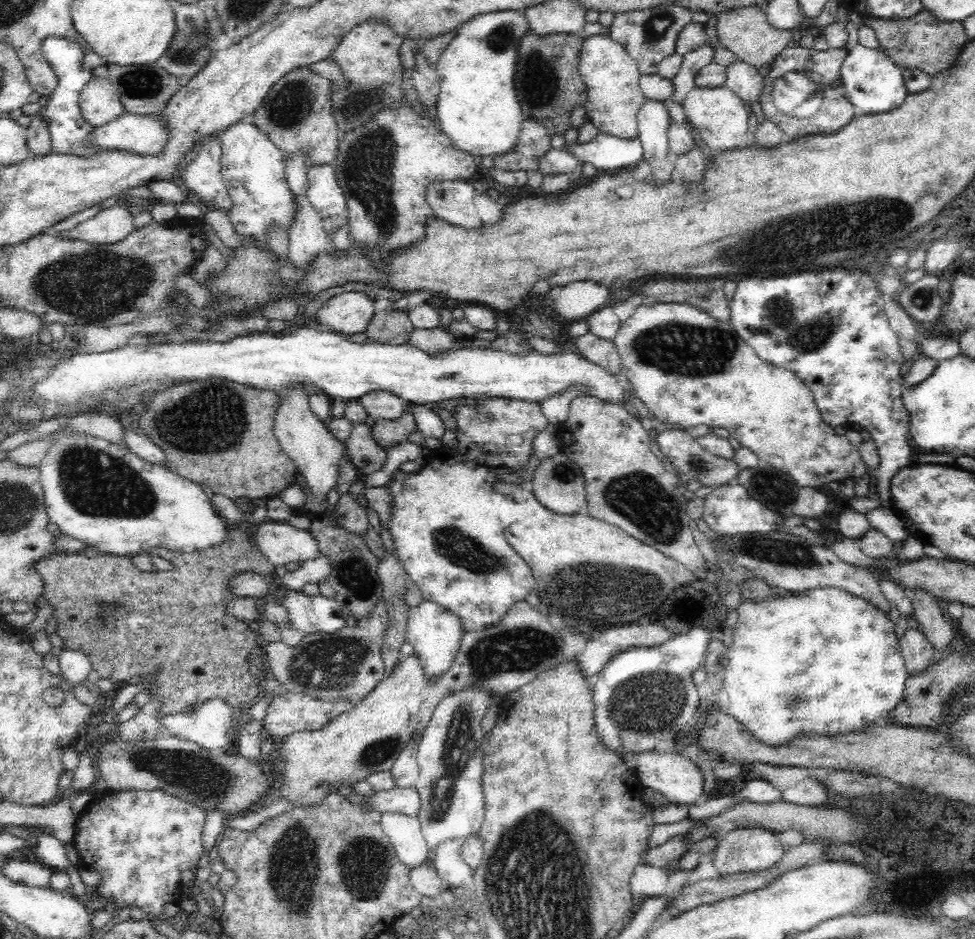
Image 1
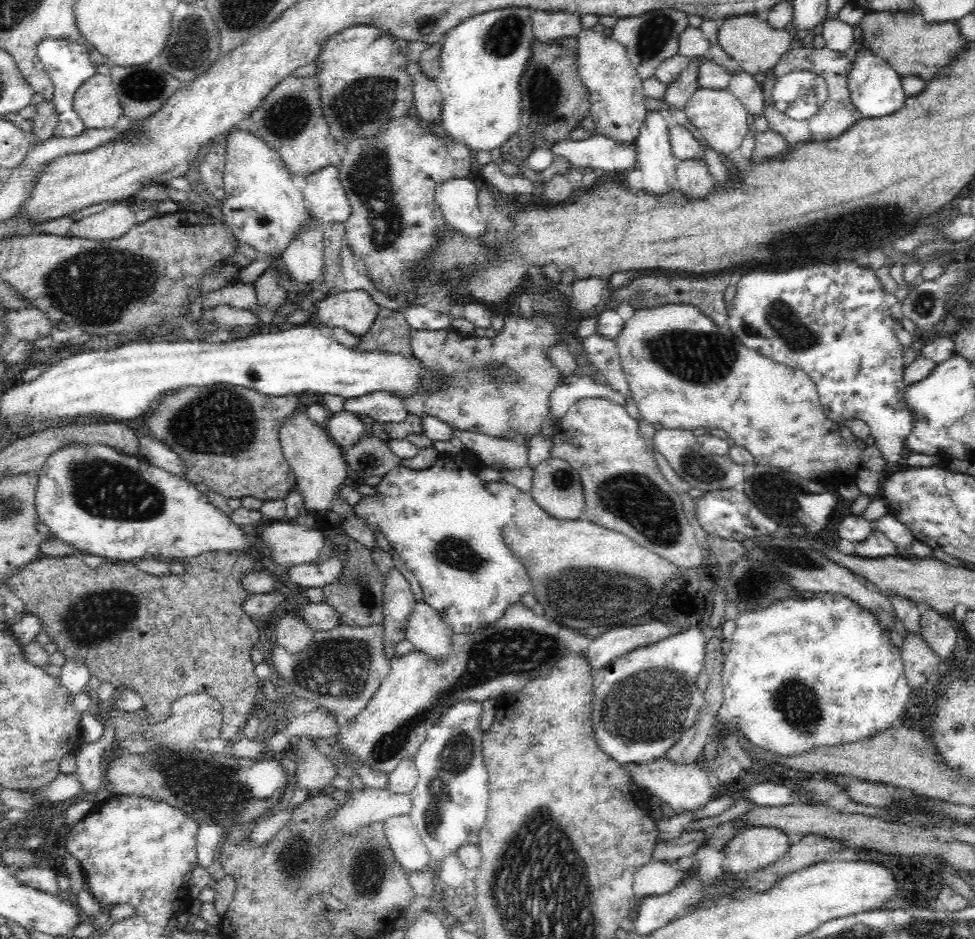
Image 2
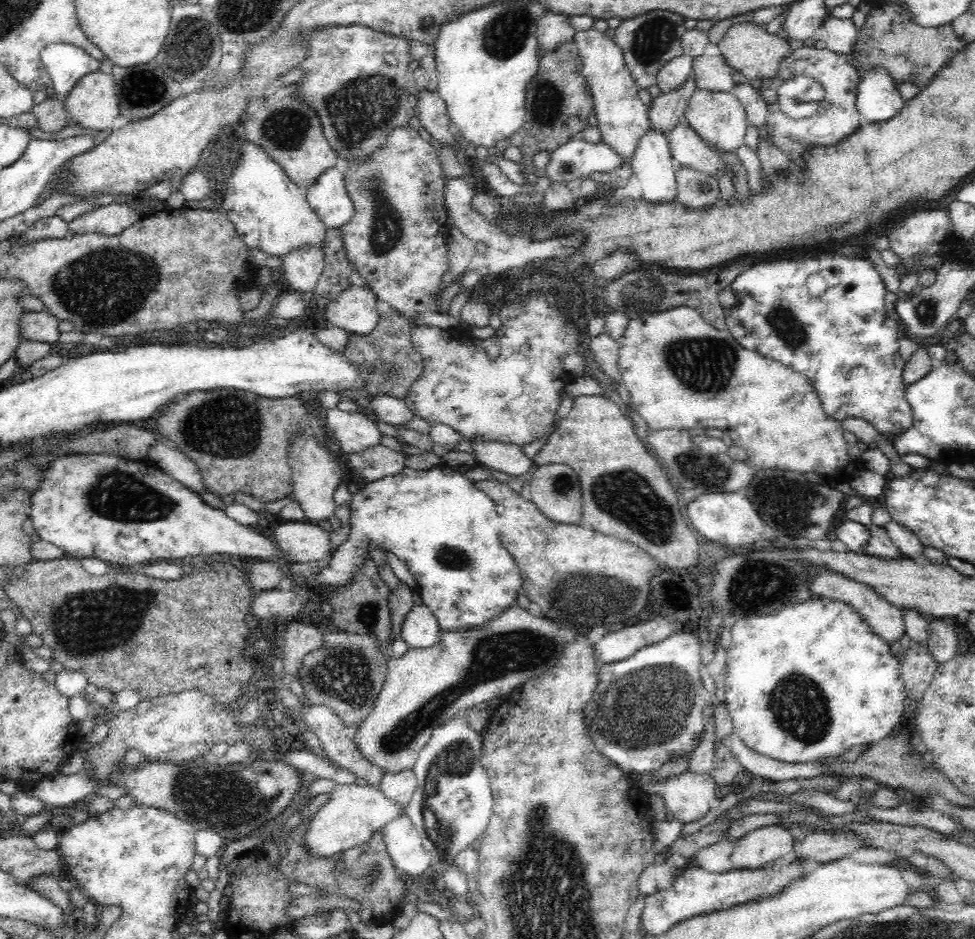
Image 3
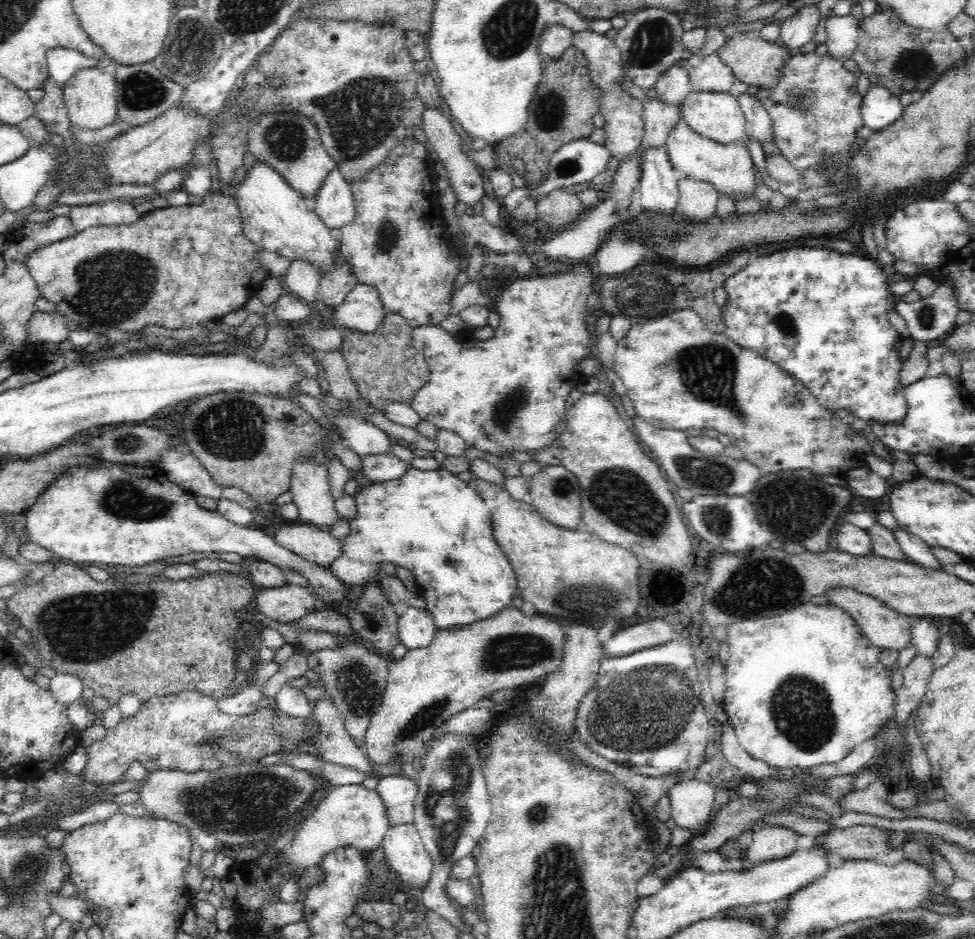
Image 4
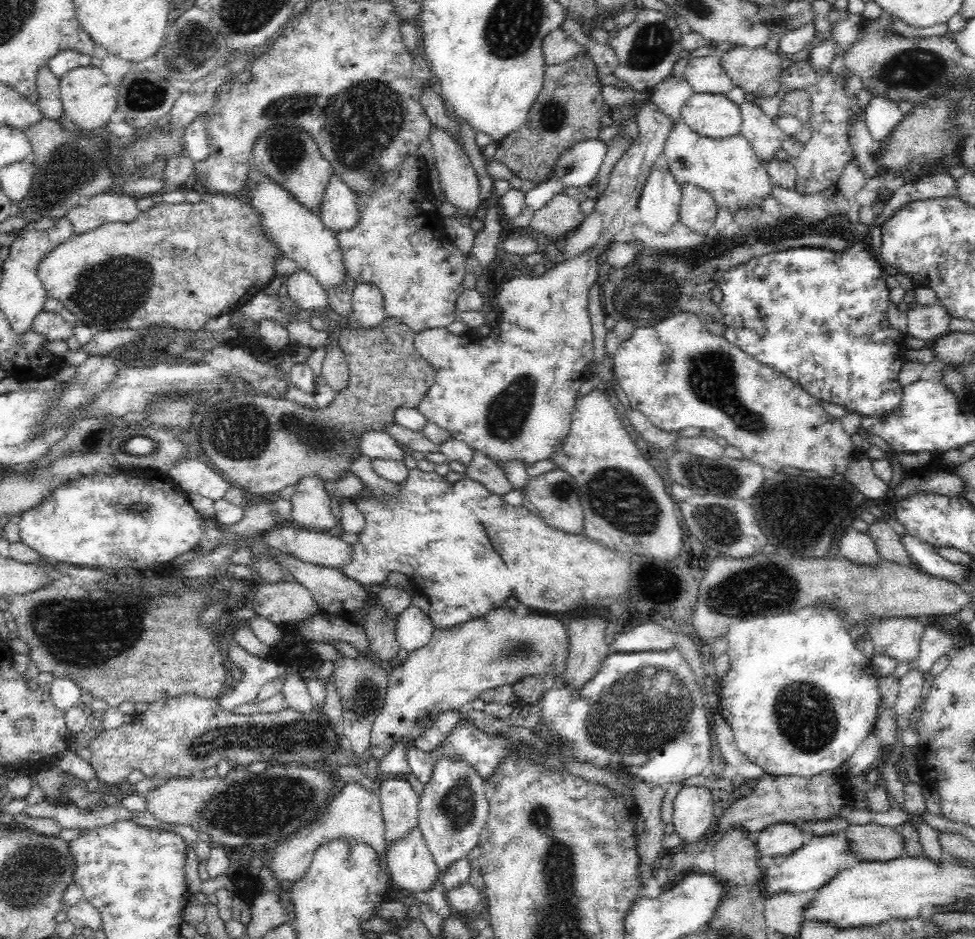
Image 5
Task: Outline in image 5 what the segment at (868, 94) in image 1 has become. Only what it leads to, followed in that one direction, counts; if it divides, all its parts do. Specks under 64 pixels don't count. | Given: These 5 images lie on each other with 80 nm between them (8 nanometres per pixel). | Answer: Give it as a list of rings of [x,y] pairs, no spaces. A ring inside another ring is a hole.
[[[872,97],[865,112],[865,123],[875,143],[884,143],[900,124],[903,113],[895,101],[887,97]]]

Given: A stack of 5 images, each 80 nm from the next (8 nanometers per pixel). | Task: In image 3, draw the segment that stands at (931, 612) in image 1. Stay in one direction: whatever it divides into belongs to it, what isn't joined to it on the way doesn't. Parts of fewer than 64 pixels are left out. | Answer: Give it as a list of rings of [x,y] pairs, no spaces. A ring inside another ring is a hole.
[[[932,618],[929,622],[927,649],[939,665],[952,660],[957,654],[958,638],[952,624]]]

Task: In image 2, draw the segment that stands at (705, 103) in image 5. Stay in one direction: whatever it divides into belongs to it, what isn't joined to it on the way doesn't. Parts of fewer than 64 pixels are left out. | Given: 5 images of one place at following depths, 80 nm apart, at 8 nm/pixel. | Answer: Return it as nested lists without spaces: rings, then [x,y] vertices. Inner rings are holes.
[[[698,88],[688,99],[685,113],[702,138],[719,154],[736,155],[737,150],[748,131],[748,113],[744,105],[728,89]]]

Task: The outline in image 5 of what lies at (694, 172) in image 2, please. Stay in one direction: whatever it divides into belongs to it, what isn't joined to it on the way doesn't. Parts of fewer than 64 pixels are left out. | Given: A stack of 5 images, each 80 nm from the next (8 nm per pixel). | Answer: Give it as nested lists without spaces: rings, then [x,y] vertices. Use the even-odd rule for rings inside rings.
[[[690,184],[681,186],[679,220],[684,226],[701,237],[709,237],[712,232],[715,233],[717,212],[718,207],[710,193]]]

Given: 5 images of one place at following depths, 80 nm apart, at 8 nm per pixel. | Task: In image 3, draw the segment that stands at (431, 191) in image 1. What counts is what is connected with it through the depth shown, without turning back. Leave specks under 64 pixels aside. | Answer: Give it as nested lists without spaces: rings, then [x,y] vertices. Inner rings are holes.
[[[457,177],[446,183],[445,201],[449,206],[449,220],[453,222],[453,227],[460,229],[474,244],[484,242],[488,246],[508,250],[510,236],[502,234],[502,230],[500,236],[494,236],[494,223],[490,223],[470,207],[472,197],[472,187],[468,183],[462,183],[462,179]]]

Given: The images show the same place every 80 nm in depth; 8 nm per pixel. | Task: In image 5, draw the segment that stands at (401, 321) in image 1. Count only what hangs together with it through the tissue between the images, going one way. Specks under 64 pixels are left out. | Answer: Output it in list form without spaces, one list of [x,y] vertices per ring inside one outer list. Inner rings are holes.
[[[386,317],[382,324],[368,329],[341,325],[337,335],[340,350],[344,351],[348,363],[349,378],[346,388],[336,392],[326,408],[310,408],[286,398],[274,400],[270,394],[238,394],[238,406],[222,400],[204,416],[200,428],[202,452],[230,484],[240,484],[254,496],[264,496],[296,484],[300,477],[313,474],[323,482],[342,479],[350,473],[352,463],[364,455],[357,448],[359,438],[365,432],[387,432],[388,427],[398,425],[394,414],[398,407],[417,408],[435,381],[434,368],[415,349],[415,332],[400,319]]]

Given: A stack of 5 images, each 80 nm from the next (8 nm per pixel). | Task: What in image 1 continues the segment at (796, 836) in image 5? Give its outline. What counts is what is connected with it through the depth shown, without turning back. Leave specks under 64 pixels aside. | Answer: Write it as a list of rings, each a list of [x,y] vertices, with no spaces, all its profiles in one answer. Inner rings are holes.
[[[741,828],[725,833],[712,854],[714,866],[721,875],[735,875],[766,870],[782,858],[785,850],[775,831],[766,828]]]

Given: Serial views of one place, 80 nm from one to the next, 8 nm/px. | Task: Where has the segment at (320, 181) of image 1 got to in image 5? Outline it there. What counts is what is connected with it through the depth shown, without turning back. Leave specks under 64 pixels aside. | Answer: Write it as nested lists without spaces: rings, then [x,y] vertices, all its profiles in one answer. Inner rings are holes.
[[[333,174],[329,178],[318,215],[332,233],[356,228],[359,210],[355,195],[356,193],[344,184],[340,177]]]

